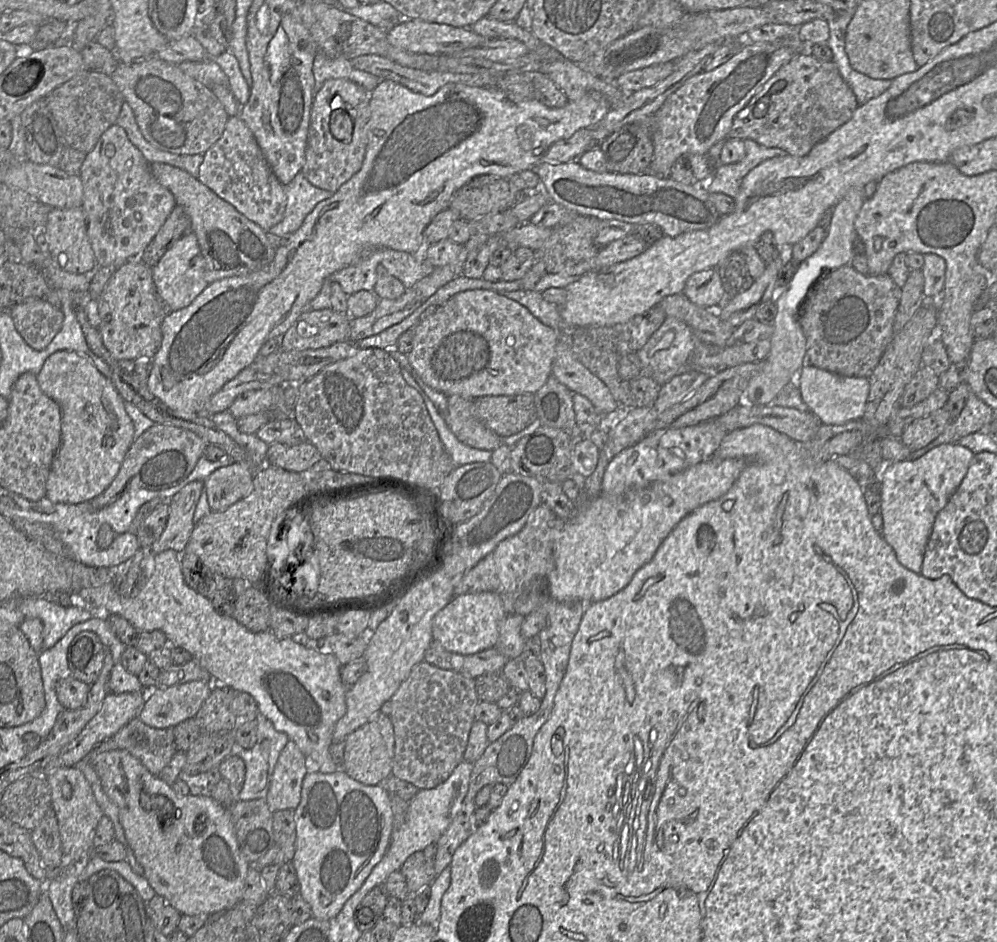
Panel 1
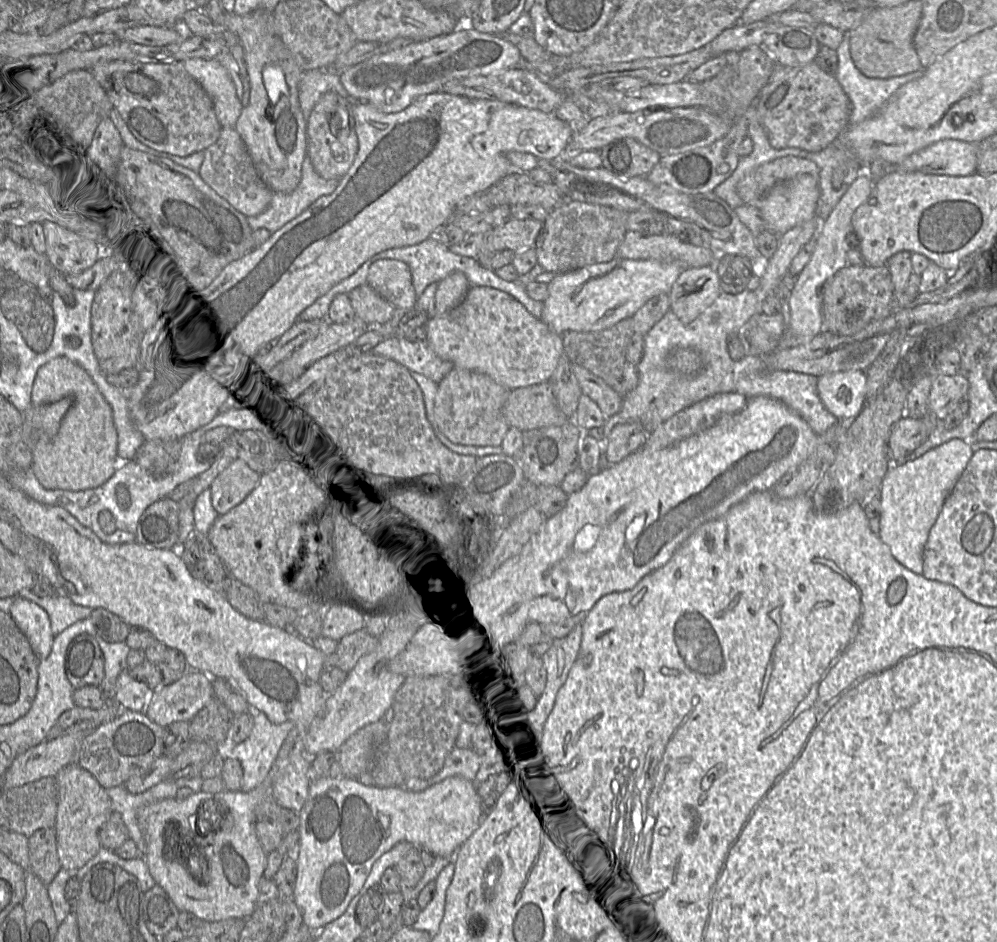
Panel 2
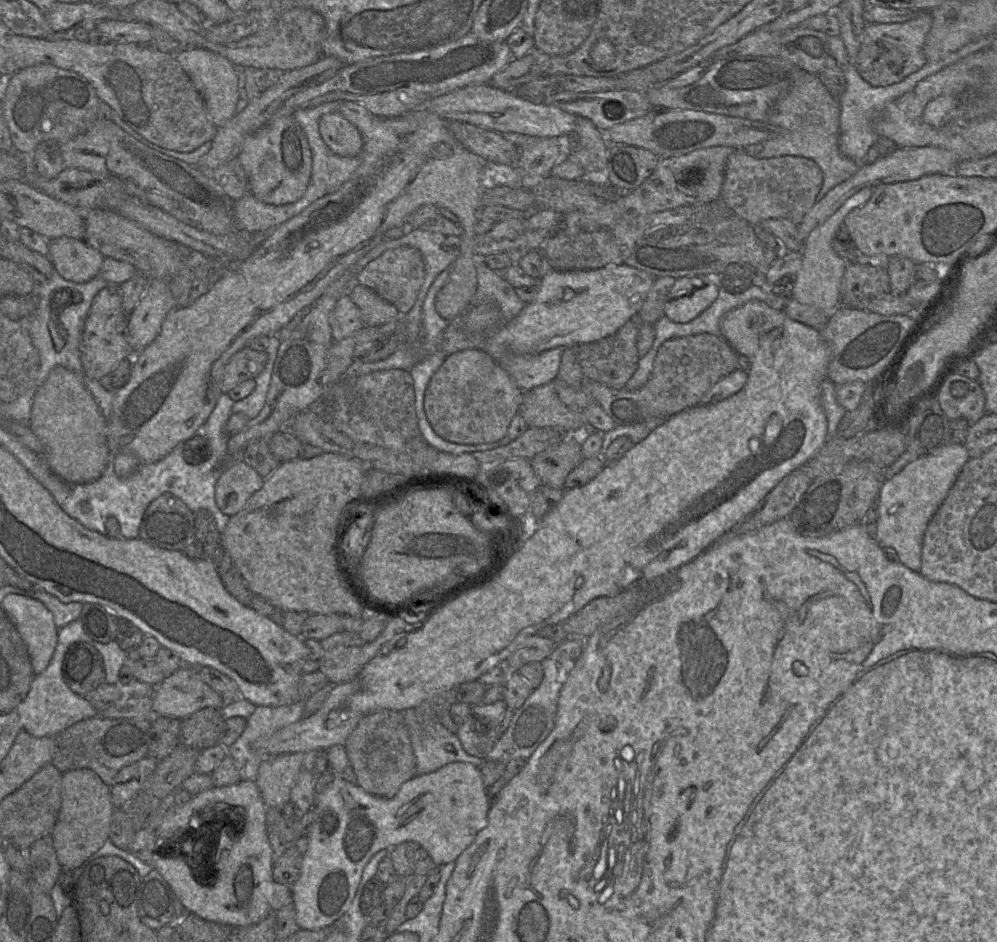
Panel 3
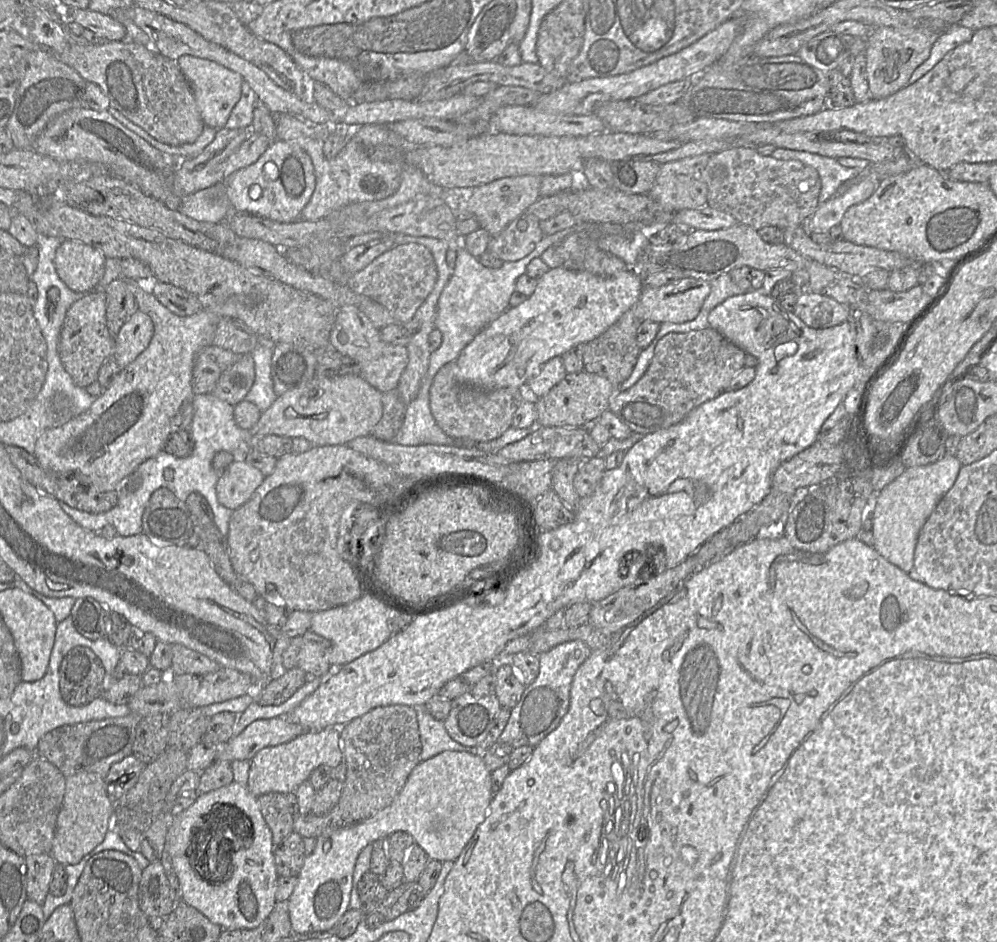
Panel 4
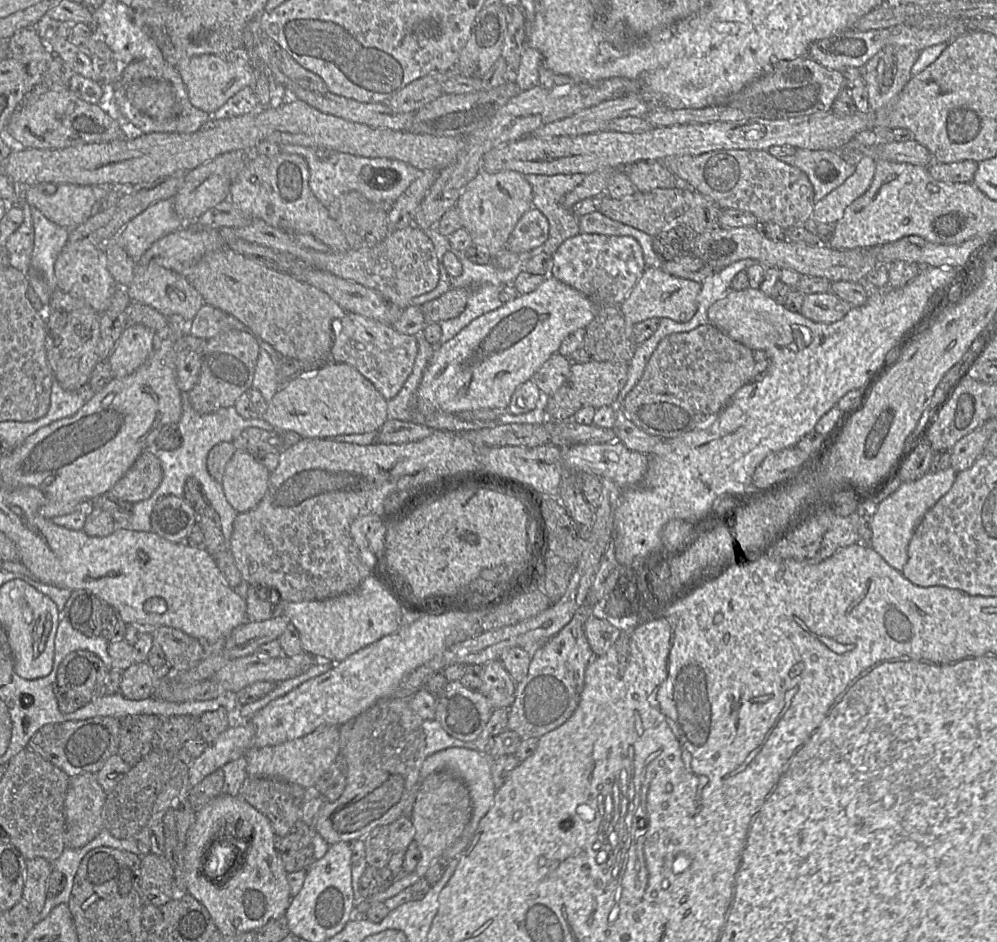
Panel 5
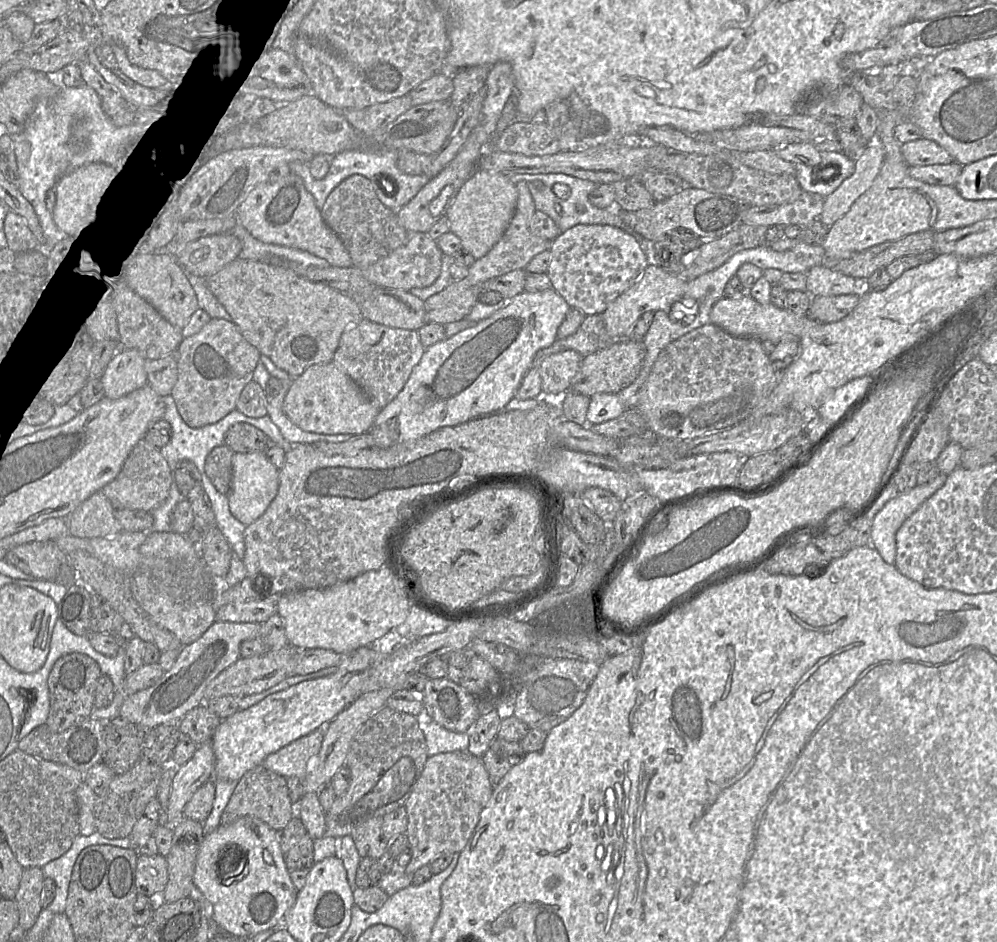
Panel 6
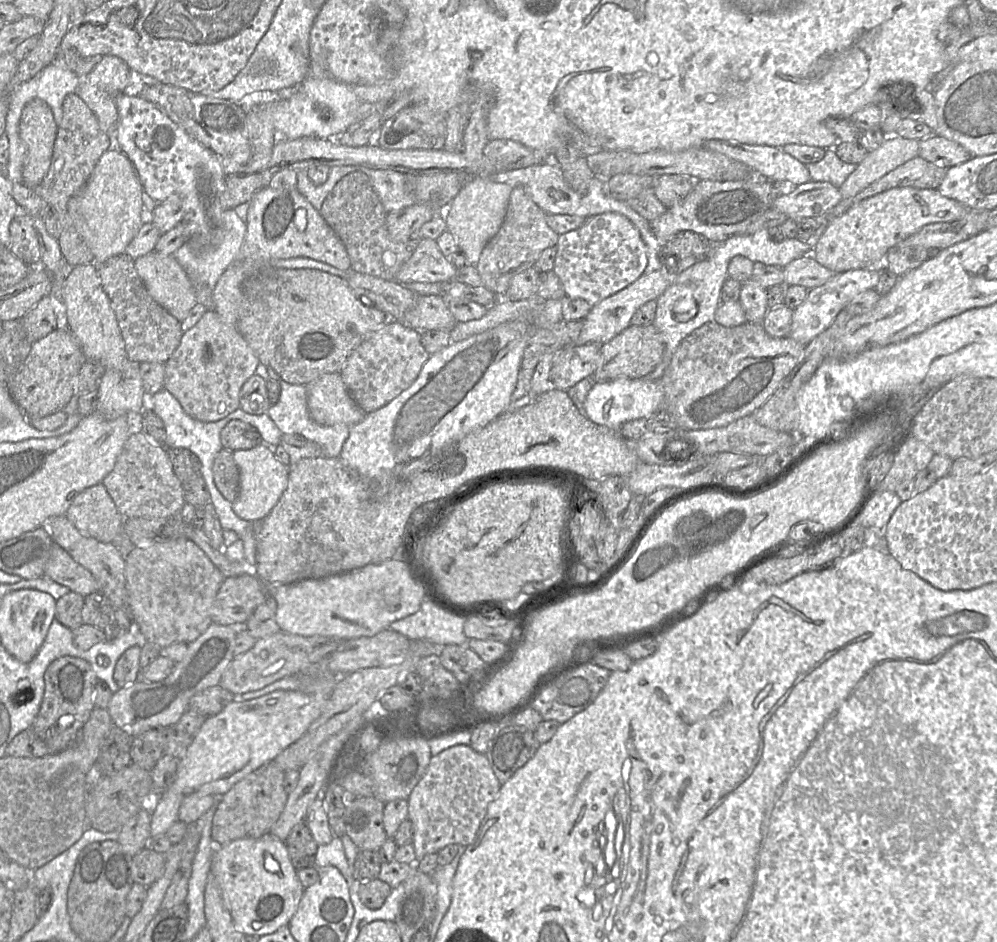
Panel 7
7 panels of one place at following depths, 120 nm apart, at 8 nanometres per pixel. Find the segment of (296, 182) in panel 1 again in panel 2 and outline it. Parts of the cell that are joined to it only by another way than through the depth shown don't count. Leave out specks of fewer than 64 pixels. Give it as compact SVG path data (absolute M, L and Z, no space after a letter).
M306 154L298 186L288 194L271 191L268 208L257 216L248 217L247 222L253 231L264 228L273 234L319 197L331 194L339 182L340 180L326 180L318 175Z

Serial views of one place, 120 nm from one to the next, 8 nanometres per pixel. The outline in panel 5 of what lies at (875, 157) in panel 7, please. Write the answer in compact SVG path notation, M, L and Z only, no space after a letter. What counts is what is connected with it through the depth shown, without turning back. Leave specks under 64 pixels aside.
M863 156L856 171L845 182L822 200L815 202L812 218L818 223L835 224L845 209L870 187L876 170L876 161Z

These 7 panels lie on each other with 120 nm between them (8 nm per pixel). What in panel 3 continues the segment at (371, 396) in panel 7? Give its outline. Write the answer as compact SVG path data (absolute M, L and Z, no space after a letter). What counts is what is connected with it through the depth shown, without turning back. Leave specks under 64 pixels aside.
M343 294L330 315L330 327L334 341L351 336L364 327L361 314L349 294Z

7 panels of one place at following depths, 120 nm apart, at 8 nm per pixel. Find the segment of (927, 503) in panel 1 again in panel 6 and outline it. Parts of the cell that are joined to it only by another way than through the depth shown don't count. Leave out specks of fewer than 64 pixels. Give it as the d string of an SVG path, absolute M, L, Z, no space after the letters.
M940 473L929 483L916 485L906 493L900 493L885 504L872 521L870 545L883 560L894 565L896 559L896 533L923 502L938 491L946 482L947 475Z

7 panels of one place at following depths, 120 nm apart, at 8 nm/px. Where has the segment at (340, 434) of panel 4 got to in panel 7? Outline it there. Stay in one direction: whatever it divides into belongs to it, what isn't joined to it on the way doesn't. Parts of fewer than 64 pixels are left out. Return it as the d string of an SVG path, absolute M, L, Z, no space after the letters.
M340 373L324 374L305 386L310 416L318 424L352 427L364 419L366 413L349 393Z

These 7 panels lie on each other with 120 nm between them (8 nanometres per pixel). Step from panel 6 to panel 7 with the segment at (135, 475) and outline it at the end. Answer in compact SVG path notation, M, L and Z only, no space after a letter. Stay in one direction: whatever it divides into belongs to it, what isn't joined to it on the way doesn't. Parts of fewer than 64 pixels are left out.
M141 430L134 431L125 442L111 472L103 479L107 492L124 518L176 517L185 504L182 482L176 476L166 448L151 441Z

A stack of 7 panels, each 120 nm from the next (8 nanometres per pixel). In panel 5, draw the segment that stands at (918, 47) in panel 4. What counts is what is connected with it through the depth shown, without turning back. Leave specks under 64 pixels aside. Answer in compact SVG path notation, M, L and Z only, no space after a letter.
M887 45L862 68L869 104L878 110L889 104L912 78L911 68L920 55L913 47Z

